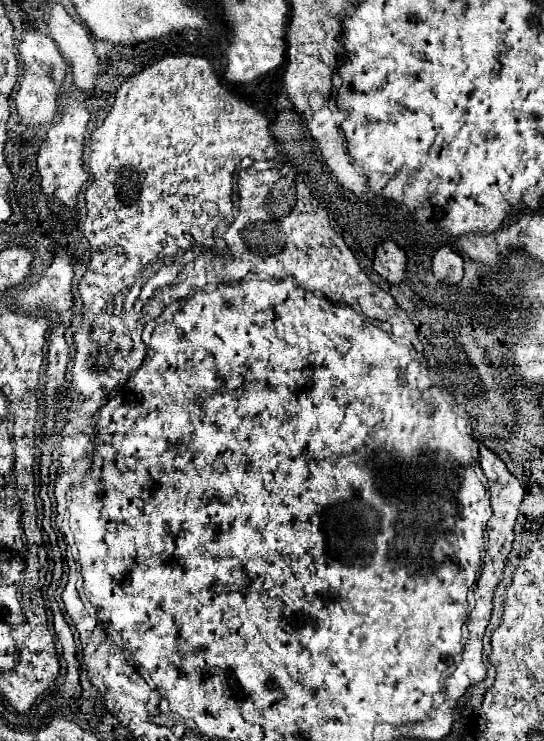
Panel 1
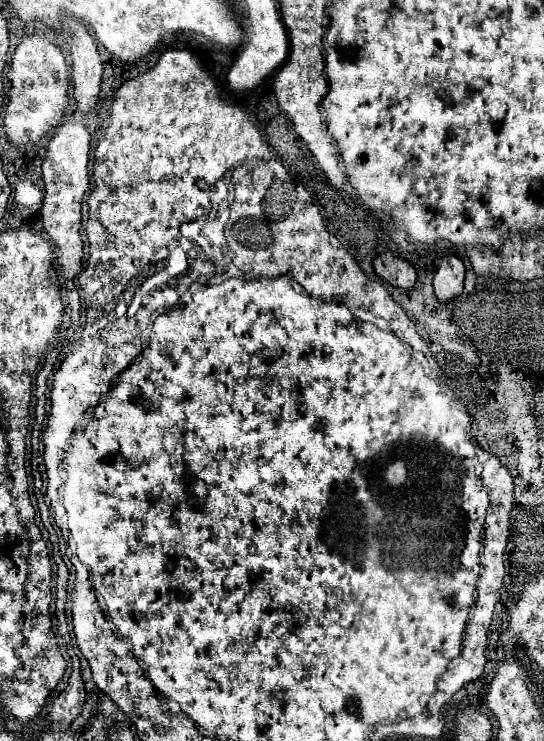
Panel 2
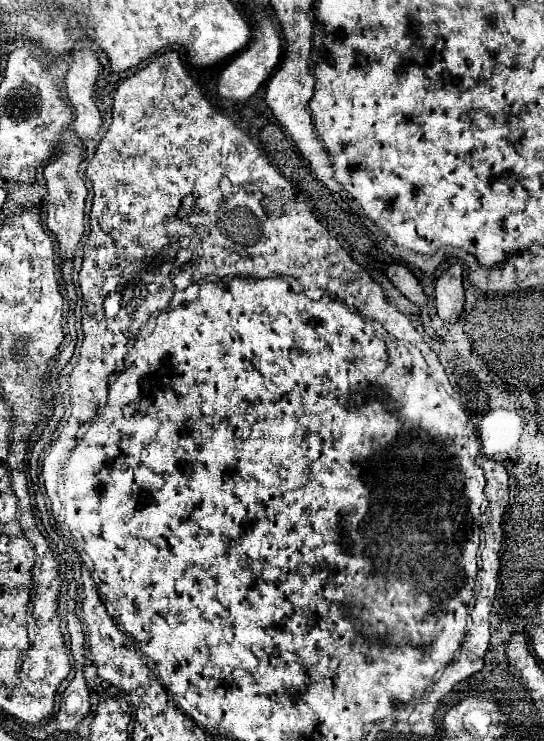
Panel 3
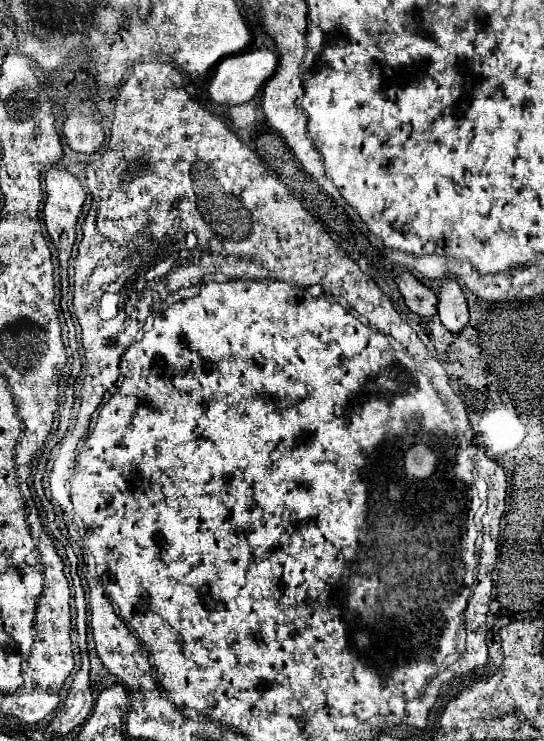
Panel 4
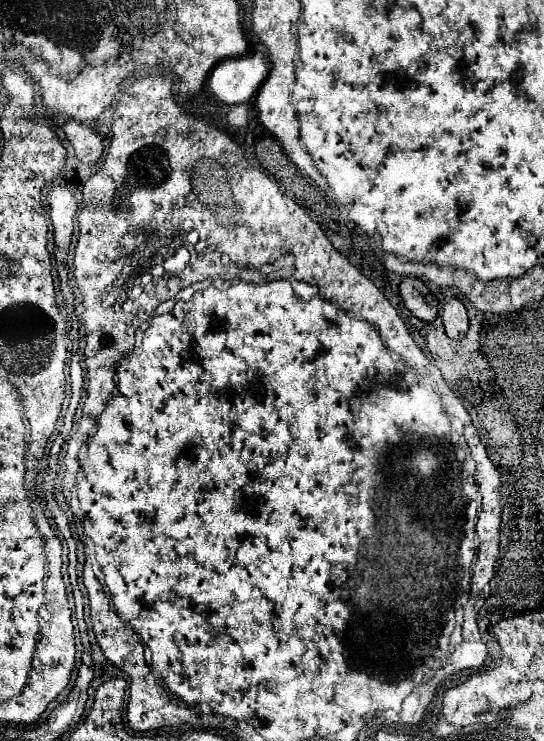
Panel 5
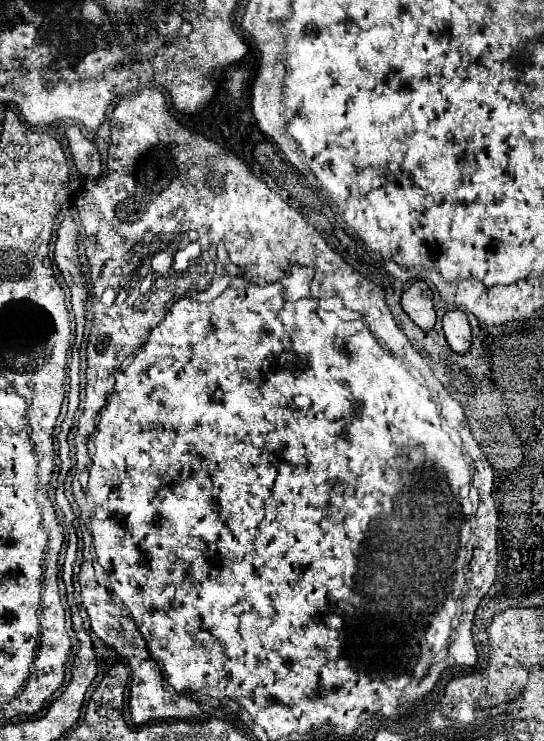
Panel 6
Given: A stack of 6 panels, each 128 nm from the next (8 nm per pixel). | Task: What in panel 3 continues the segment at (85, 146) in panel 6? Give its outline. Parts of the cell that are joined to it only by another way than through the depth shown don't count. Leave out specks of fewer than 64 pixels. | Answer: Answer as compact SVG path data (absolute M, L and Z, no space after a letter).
M84 50L84 52L74 54L72 66L64 80L70 104L74 106L74 114L76 114L72 128L80 142L88 142L96 138L102 130L102 118L92 96L100 68L102 64L96 58L96 54L94 52L88 54Z

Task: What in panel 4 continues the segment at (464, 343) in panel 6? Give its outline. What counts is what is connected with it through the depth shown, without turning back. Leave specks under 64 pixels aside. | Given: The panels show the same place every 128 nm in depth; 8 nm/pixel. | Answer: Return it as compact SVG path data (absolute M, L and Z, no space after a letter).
M446 280L438 294L438 316L450 332L460 332L468 324L466 298L456 280Z

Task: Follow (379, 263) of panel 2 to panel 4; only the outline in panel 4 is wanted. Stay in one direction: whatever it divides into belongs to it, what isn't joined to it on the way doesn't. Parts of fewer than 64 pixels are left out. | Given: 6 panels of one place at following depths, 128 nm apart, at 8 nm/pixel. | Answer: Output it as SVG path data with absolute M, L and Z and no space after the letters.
M402 272L396 278L398 290L404 296L406 306L418 314L418 316L434 316L436 314L436 306L438 306L438 298L436 294L426 288L422 282L418 282L410 272Z

